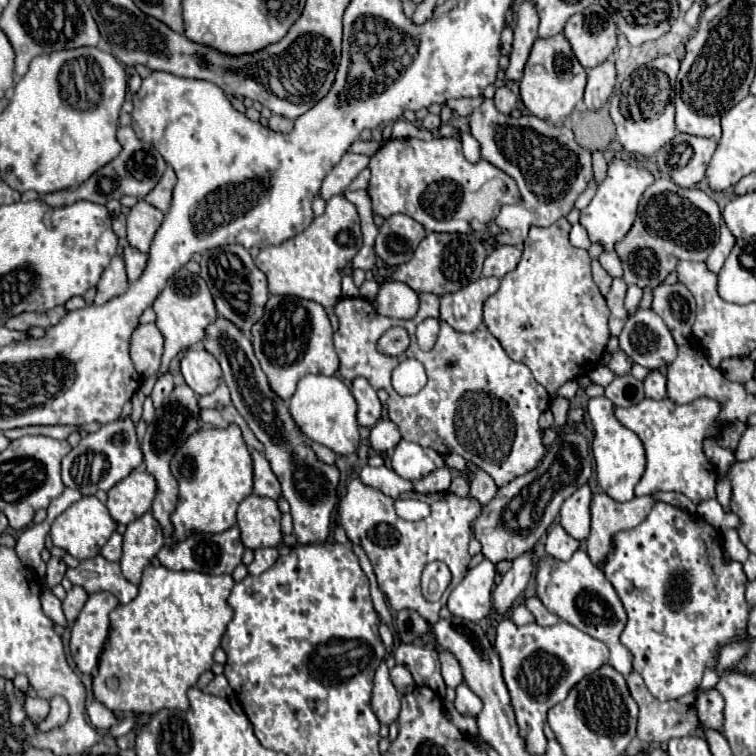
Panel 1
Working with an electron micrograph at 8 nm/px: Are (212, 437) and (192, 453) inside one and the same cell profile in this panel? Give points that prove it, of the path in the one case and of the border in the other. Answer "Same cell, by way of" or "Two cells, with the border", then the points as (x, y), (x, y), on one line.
Same cell, by way of (199, 442)

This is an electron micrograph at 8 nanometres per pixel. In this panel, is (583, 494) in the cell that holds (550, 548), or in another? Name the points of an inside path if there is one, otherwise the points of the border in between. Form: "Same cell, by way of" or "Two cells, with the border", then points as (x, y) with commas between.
Two cells, with the border (557, 522), (565, 529), (565, 532), (569, 533), (569, 536), (572, 536), (582, 544)

